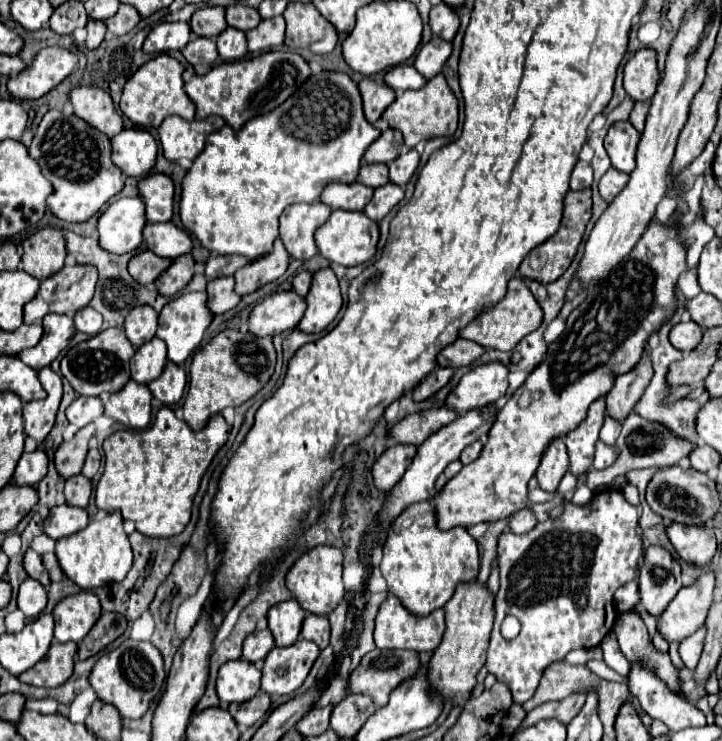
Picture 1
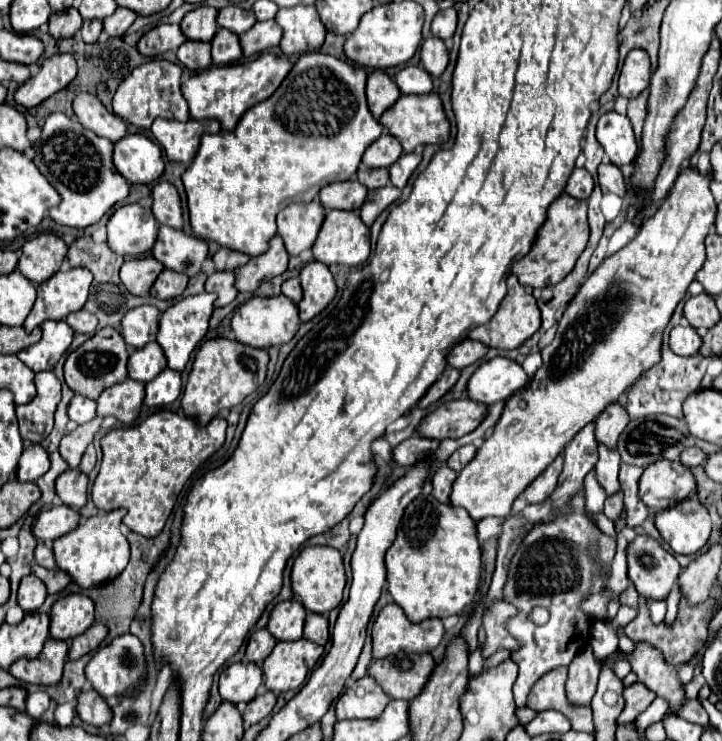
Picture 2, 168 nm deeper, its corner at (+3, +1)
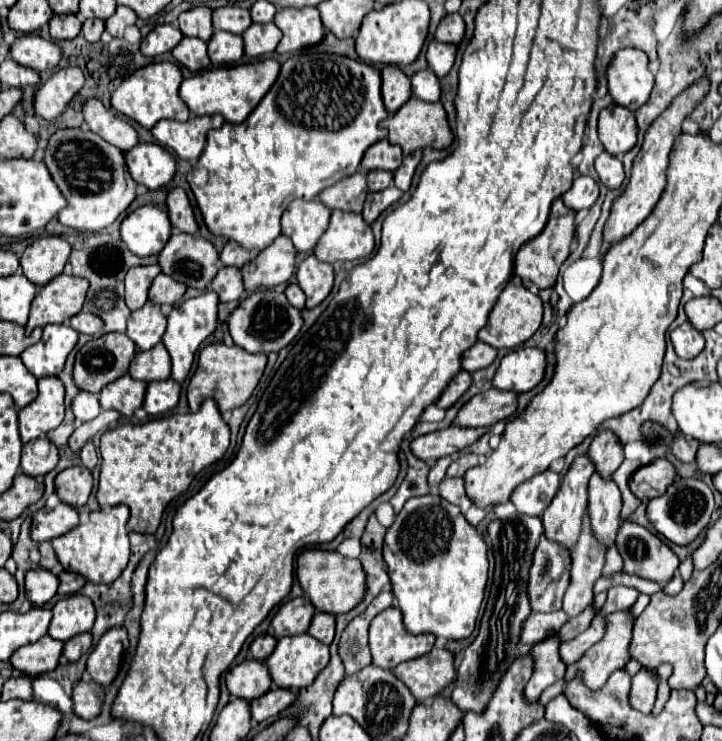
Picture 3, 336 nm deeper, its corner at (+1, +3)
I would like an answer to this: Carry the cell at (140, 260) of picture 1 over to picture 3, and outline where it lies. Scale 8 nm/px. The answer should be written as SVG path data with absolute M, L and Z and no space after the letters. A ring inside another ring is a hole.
M160 265L132 267L126 275L126 305L136 311L148 301L148 291L156 275L160 273Z

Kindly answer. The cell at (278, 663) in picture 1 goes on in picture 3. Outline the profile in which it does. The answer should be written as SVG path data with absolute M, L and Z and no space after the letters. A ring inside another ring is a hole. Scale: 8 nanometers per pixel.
M304 635L282 637L266 659L272 681L284 689L300 689L310 685L330 659L328 647L318 639Z

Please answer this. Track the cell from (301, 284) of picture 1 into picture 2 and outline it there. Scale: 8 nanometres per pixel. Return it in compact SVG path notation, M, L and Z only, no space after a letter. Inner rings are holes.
M286 279L286 281L282 283L282 293L284 293L288 299L292 299L294 303L300 303L300 299L302 299L300 281L298 281L298 279Z

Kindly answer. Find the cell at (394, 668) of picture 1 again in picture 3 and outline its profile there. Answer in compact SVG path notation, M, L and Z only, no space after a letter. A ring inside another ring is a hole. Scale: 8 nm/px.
M432 649L430 653L404 661L392 669L392 673L410 689L414 699L420 703L444 691L454 679L454 661L448 649Z

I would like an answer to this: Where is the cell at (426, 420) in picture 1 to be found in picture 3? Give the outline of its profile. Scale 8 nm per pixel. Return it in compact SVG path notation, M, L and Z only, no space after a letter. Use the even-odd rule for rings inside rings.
M488 389L486 393L474 395L464 403L454 417L456 427L492 427L496 421L510 417L516 411L516 393Z

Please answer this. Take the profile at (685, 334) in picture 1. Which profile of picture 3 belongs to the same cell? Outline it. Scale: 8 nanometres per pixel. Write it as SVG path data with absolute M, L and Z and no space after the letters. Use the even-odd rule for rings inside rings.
M684 323L676 327L670 333L670 341L674 345L674 351L682 359L694 359L704 349L704 337L698 329L694 329L690 323Z

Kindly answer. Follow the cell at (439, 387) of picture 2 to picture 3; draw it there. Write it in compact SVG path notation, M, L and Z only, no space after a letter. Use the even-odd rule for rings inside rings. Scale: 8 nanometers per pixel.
M464 369L458 371L458 373L454 375L454 379L448 383L448 387L442 391L442 395L440 395L440 399L436 401L436 405L442 407L442 409L448 409L450 405L454 405L454 403L462 397L462 393L470 387L470 383L472 383L470 373L464 371Z

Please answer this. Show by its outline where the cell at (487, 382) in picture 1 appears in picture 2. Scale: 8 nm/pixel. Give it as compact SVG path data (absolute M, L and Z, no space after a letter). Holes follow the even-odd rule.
M494 357L478 367L468 383L470 399L494 405L506 401L528 383L528 375L520 363L508 357Z

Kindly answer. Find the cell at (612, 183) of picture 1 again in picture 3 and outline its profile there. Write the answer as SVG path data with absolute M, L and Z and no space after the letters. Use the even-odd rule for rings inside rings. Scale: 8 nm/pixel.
M602 153L596 161L596 173L600 177L600 181L608 187L608 189L618 189L624 181L624 167L622 161L614 155Z

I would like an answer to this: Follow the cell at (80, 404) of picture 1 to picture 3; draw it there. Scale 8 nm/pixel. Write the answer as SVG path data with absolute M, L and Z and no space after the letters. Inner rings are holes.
M80 391L80 393L74 397L74 401L72 401L72 411L74 411L74 415L76 415L76 419L78 419L80 423L98 417L100 411L102 411L102 407L100 407L100 403L98 403L98 395Z

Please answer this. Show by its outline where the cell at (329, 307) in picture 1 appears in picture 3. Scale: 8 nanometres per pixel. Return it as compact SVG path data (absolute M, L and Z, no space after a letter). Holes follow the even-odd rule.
M314 255L306 257L296 271L296 281L306 293L306 309L314 309L320 305L332 291L334 273L332 265L318 261Z

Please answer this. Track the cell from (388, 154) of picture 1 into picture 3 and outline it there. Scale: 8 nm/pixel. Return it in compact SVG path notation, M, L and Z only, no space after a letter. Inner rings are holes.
M388 139L374 143L364 153L364 159L362 159L362 167L366 171L374 171L374 169L396 171L400 163L402 163L402 149L398 145L392 145Z

